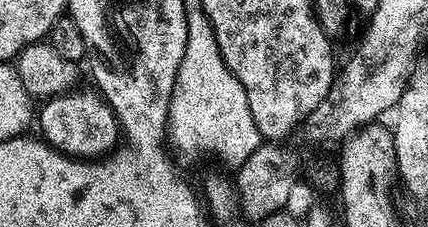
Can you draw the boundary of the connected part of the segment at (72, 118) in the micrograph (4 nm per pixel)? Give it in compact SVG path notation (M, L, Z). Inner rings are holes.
M71 88L54 98L45 99L41 103L42 111L38 114L38 126L42 129L41 137L49 145L60 148L61 153L71 158L94 160L107 155L119 145L118 117L97 89L78 89Z

